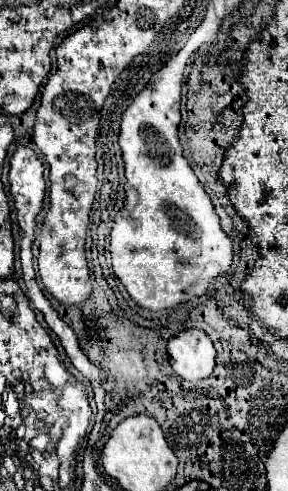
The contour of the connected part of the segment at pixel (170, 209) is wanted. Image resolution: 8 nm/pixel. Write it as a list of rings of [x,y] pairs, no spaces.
[[[204,18],[200,26],[188,36],[186,46],[172,56],[162,70],[158,70],[148,84],[134,96],[132,104],[122,114],[118,144],[122,148],[126,184],[123,208],[114,218],[112,226],[112,270],[116,278],[124,284],[130,298],[148,310],[166,310],[176,304],[194,298],[192,290],[200,290],[196,296],[202,296],[208,288],[208,282],[214,282],[218,276],[226,274],[232,264],[232,240],[222,232],[220,220],[214,212],[214,206],[204,192],[204,186],[194,176],[188,160],[182,156],[182,146],[178,140],[180,124],[180,82],[182,72],[192,56],[202,44],[214,42],[222,18]]]

